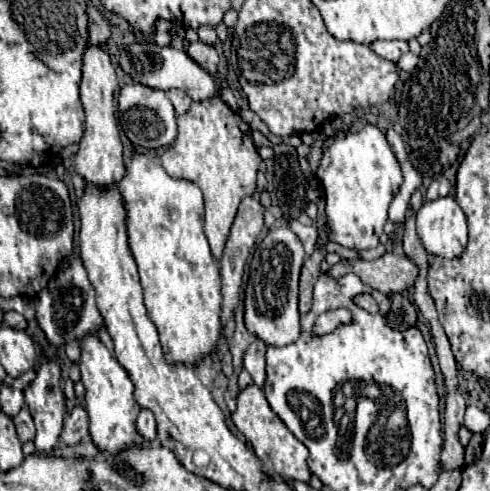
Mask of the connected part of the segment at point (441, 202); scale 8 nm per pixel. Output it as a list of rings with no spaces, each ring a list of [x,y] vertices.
[[[453,196],[427,200],[416,214],[416,229],[429,254],[457,258],[467,246],[467,220]]]

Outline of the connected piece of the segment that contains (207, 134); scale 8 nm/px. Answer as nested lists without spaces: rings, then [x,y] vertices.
[[[217,96],[205,102],[193,102],[187,114],[177,116],[177,124],[179,136],[163,152],[161,162],[169,176],[191,180],[201,188],[205,196],[205,236],[213,258],[219,260],[241,200],[255,192],[257,170],[263,160],[253,144],[249,124]]]

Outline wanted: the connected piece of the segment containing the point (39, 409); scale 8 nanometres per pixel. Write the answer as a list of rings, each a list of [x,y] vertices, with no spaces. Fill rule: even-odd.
[[[47,360],[37,368],[35,380],[23,390],[35,426],[35,446],[39,452],[53,452],[59,442],[65,418],[65,394],[61,390],[61,368],[55,360]]]

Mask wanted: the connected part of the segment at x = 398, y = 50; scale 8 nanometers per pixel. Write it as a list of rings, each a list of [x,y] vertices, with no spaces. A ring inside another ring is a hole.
[[[377,40],[371,44],[371,50],[385,58],[385,60],[391,60],[391,62],[397,62],[401,54],[405,54],[409,50],[407,42],[401,42],[401,40],[393,40],[393,42],[387,42],[387,40]]]

